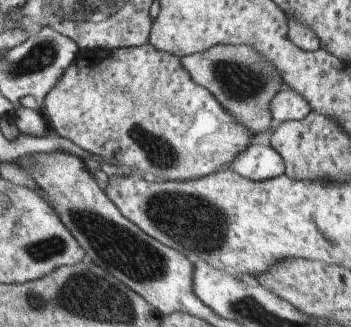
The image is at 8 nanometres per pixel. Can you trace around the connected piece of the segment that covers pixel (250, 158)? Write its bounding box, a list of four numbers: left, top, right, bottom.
[226,144,284,181]

